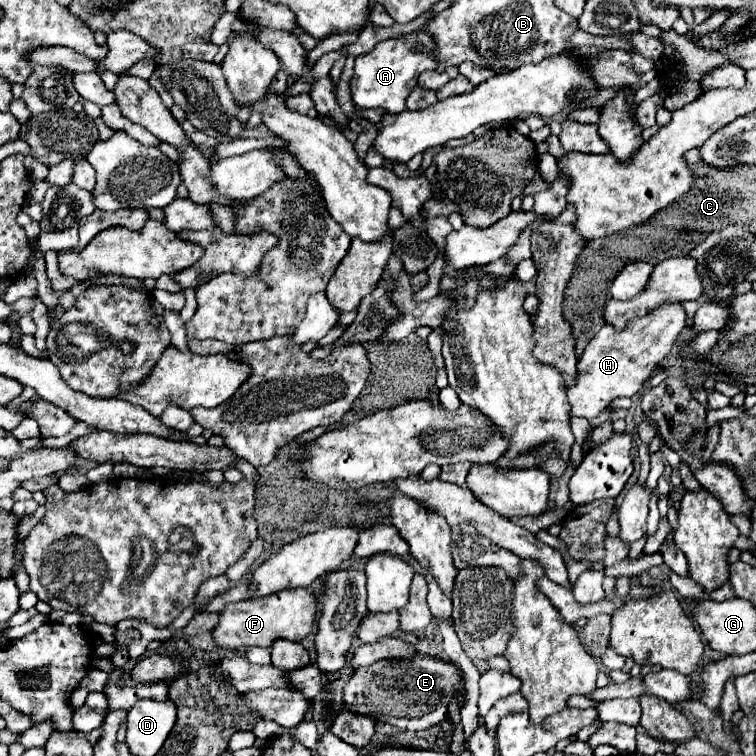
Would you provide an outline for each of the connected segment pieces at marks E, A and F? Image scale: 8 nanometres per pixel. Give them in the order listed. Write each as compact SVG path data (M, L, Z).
M417 654L415 660L407 660L407 658L379 660L373 666L359 668L359 672L353 672L353 676L349 678L349 682L343 690L343 710L357 712L357 714L363 714L363 716L371 716L375 722L381 720L381 722L393 724L401 730L427 730L433 724L439 724L439 722L449 718L447 704L453 696L459 696L459 702L463 702L461 670L455 664L445 662L441 658Z
M399 36L385 42L379 42L371 52L357 56L355 60L355 74L349 82L351 96L357 108L383 108L391 114L399 114L405 110L405 100L417 84L421 72L435 68L435 58L431 56L431 42L427 36L421 40L425 42L425 50L413 50L413 36Z
M291 588L291 592L275 592L271 596L259 596L253 600L243 600L229 604L213 630L213 640L219 648L241 650L247 646L271 646L273 640L285 638L300 642L313 630L317 598L309 588Z

